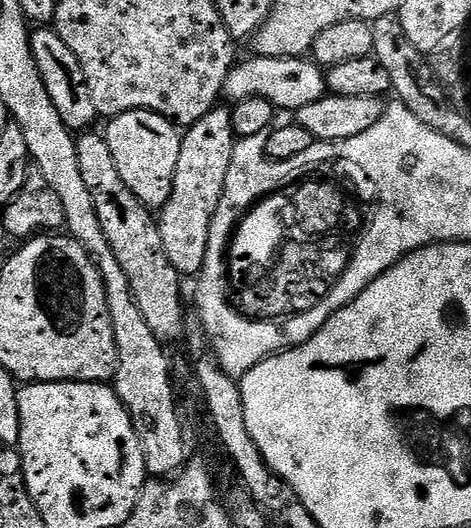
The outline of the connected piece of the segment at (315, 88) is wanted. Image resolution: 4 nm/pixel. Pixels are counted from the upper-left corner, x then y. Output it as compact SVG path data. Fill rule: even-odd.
M249 56L249 61L241 60L233 64L226 75L223 96L235 103L247 97L270 99L277 110L295 111L306 107L306 103L314 103L314 99L325 96L326 73L321 66L304 57L257 57Z

